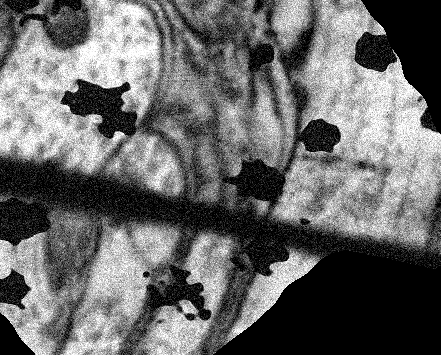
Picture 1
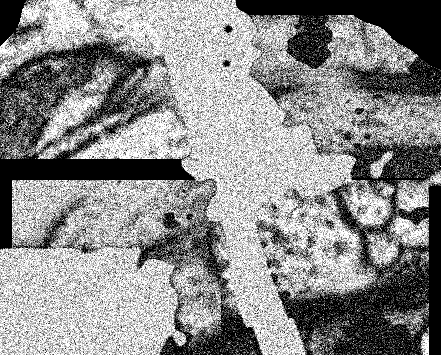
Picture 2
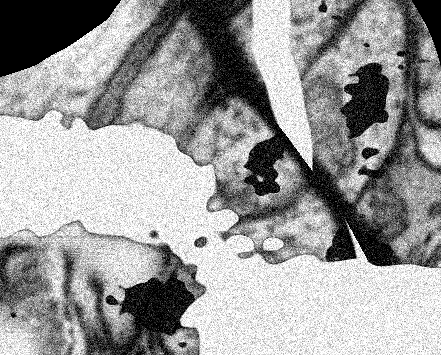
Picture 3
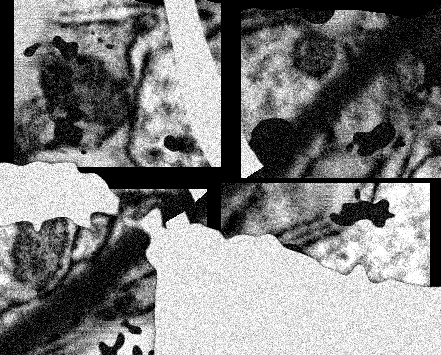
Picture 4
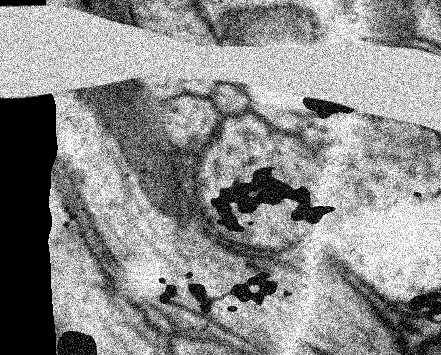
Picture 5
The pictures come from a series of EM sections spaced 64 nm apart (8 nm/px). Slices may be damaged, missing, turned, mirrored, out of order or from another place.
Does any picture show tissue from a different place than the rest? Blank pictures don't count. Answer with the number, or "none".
none

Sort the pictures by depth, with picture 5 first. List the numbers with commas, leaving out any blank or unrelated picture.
5, 2, 3, 1, 4

